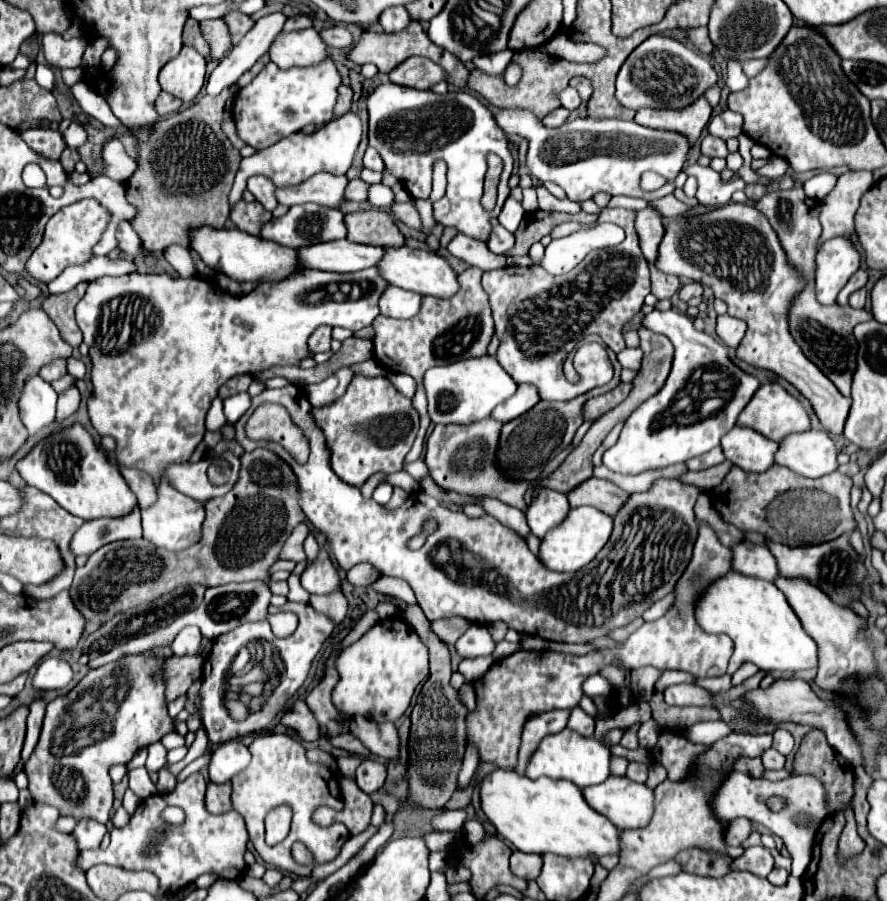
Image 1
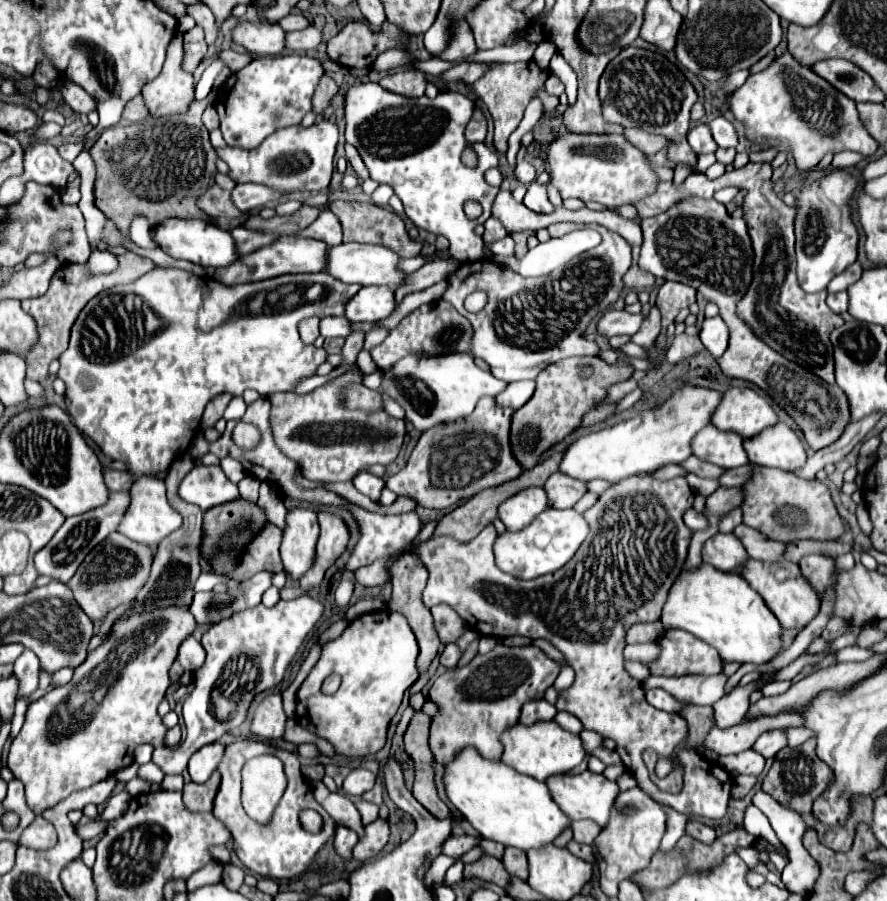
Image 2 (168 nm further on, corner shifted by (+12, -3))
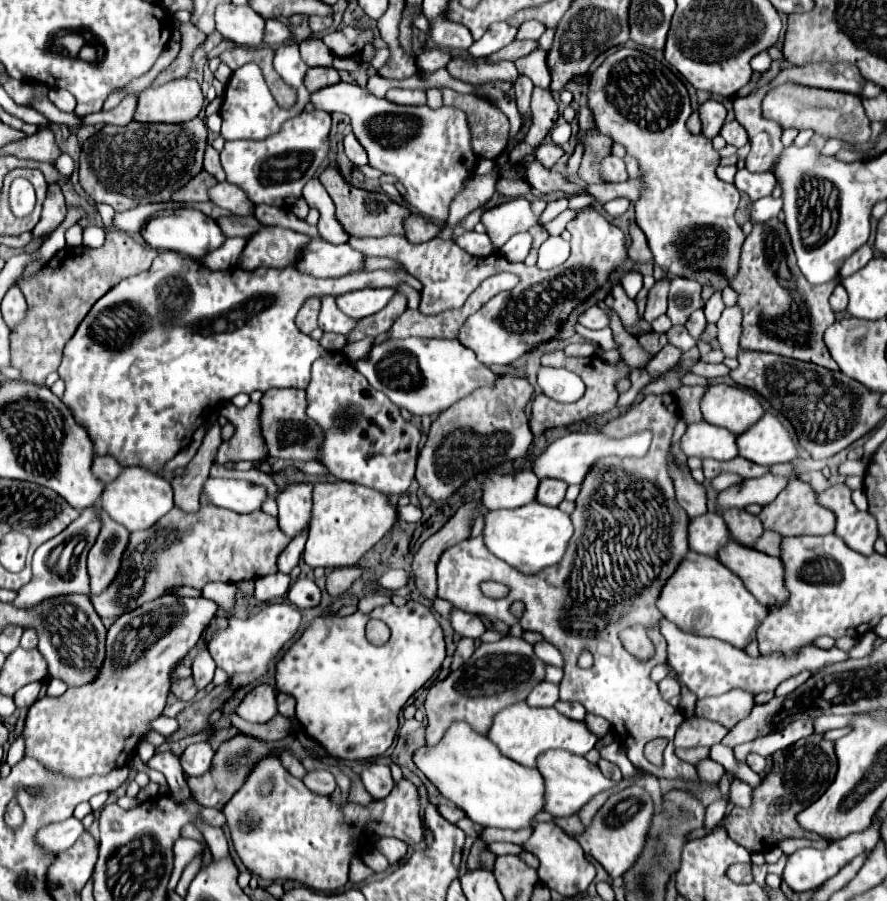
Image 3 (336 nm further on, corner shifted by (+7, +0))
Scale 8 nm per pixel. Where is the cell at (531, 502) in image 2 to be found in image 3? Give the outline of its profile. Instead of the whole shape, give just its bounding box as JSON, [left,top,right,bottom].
[483,471,539,511]

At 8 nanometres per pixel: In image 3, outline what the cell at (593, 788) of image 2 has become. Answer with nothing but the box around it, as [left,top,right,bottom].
[537,751,617,817]

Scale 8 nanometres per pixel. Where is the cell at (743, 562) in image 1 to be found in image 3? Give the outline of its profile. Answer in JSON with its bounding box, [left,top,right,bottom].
[689,513,731,557]

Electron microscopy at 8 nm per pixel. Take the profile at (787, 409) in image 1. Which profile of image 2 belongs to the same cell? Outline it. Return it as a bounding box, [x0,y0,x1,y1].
[712,388,778,438]

